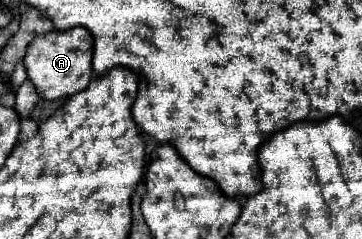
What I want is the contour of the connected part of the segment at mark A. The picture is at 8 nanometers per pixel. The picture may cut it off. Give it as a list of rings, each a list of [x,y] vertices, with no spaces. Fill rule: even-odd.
[[[72,27],[68,31],[50,31],[40,35],[30,43],[24,67],[28,81],[34,85],[38,95],[46,101],[56,101],[62,97],[70,97],[88,87],[92,73],[92,35],[84,27]]]

